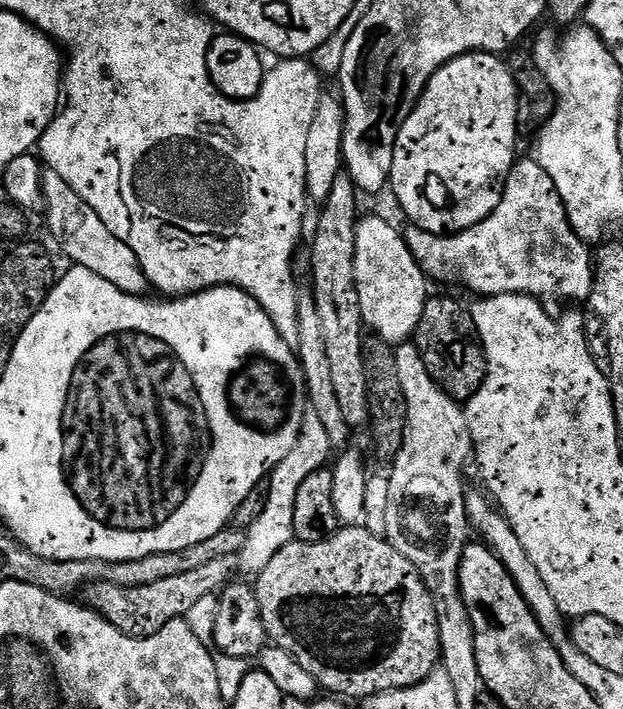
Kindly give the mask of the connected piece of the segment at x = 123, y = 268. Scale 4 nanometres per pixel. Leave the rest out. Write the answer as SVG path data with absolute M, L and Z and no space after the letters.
M47 169L41 177L41 184L44 190L42 198L47 206L46 228L60 240L63 255L69 257L72 260L70 262L77 267L88 269L112 285L118 286L120 292L128 294L129 297L145 297L150 290L148 277L141 270L137 256L130 246L119 240L105 226L96 212L84 203L81 196L56 171Z

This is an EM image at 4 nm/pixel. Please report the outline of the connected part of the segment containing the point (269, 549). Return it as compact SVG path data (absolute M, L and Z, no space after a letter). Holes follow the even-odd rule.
M311 406L303 418L302 430L294 450L287 455L282 462L275 465L268 480L267 502L264 504L263 512L255 520L254 524L246 530L246 540L237 555L237 571L244 578L255 578L262 570L270 564L270 559L278 550L295 541L294 506L297 504L297 494L304 485L307 485L309 478L316 473L328 460L331 452L334 451L332 439L326 430L318 410ZM249 576L249 577L246 577Z

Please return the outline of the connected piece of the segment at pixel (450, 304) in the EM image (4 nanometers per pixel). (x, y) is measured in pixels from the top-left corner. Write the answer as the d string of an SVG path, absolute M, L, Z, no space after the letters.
M427 299L414 336L418 341L420 356L426 362L426 370L453 400L466 402L483 386L487 362L484 360L479 332L464 304L462 306L456 300Z

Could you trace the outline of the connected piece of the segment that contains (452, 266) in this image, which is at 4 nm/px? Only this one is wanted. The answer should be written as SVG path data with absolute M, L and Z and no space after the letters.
M520 158L512 165L512 173L504 181L503 198L482 222L447 236L430 234L415 226L409 229L403 233L404 240L419 267L425 273L428 271L436 280L453 280L456 284L465 284L470 291L477 292L477 297L518 295L545 298L544 296L556 296L560 292L564 300L584 302L592 292L593 253L570 226L564 203L550 174L546 174L544 167L535 158Z

